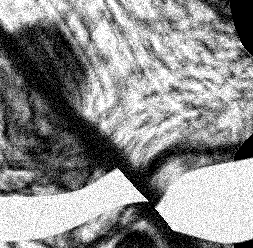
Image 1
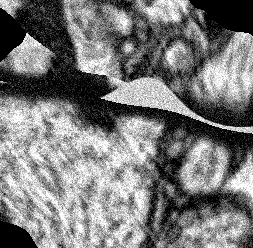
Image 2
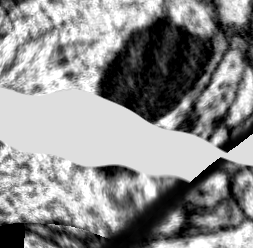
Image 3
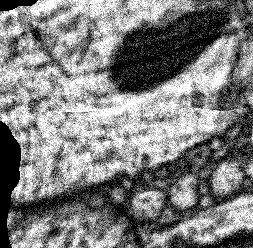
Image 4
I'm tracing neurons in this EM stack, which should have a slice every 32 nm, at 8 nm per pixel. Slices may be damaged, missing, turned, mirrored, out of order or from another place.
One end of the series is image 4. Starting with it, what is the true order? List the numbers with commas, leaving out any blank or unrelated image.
4, 1, 2, 3

